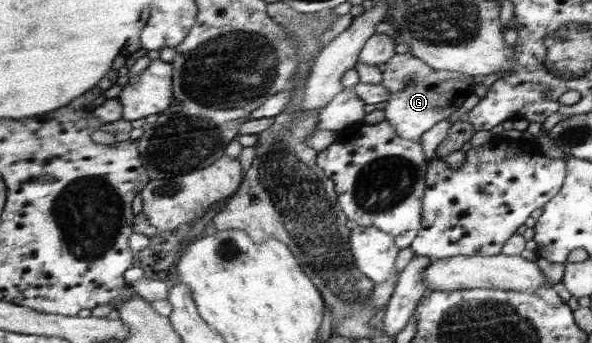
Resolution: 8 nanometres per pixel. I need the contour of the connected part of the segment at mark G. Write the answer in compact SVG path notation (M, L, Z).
M409 52L395 54L392 59L382 65L381 72L384 74L381 83L391 92L390 98L386 100L386 107L383 109L385 120L393 125L398 136L402 137L402 139L418 142L421 141L421 136L425 132L428 132L441 120L450 120L450 116L462 106L468 96L473 94L470 83L476 79L461 72L435 69L423 61L421 57L414 56Z

